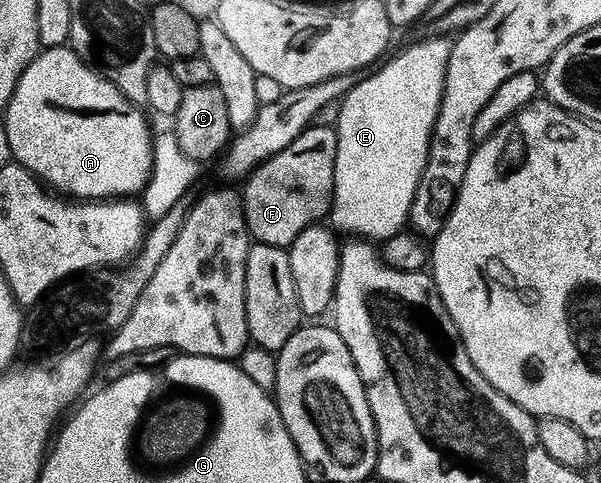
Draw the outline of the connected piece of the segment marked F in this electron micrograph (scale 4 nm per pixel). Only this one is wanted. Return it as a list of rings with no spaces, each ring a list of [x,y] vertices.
[[[311,125],[306,130],[301,131],[296,137],[296,141],[292,141],[288,145],[284,145],[284,149],[280,149],[280,153],[276,153],[272,157],[268,157],[258,167],[255,167],[249,175],[246,176],[241,184],[240,196],[242,202],[243,216],[246,219],[246,227],[249,231],[251,240],[259,243],[267,243],[273,247],[289,248],[292,241],[296,241],[296,237],[300,237],[300,233],[304,233],[304,229],[315,226],[319,221],[331,214],[332,204],[334,202],[334,170],[336,169],[336,145],[338,144],[338,133],[333,126],[318,127],[319,125]]]

